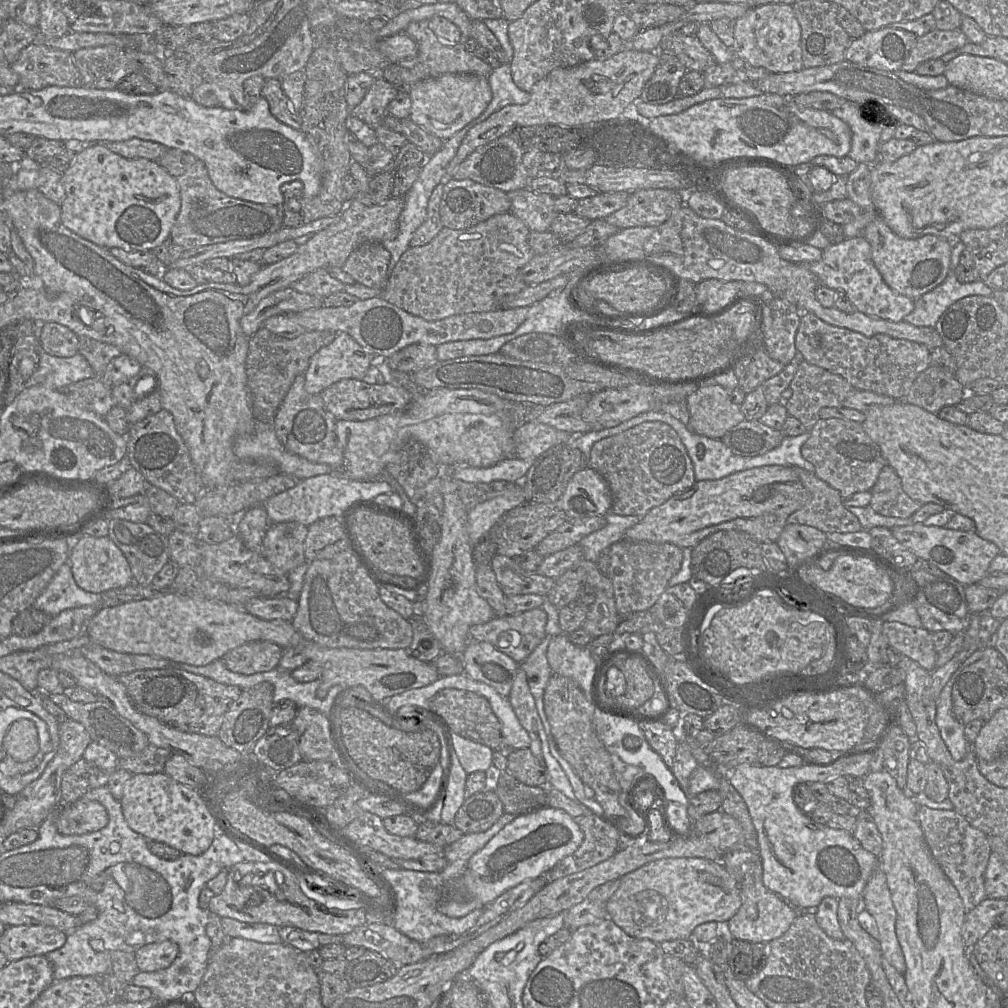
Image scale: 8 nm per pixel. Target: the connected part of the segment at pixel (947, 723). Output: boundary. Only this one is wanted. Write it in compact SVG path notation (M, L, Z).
M978 649L970 655L954 672L942 689L937 700L936 724L940 735L952 758L962 760L972 750L972 745L964 735L965 725L959 722L952 712L952 687L961 671L983 656L983 650Z

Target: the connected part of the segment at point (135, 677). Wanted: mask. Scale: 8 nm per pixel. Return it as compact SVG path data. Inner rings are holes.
M179 668L137 670L121 675L117 679L125 686L133 706L139 712L178 730L207 736L217 736L225 712L242 692L238 686L218 683L203 675Z

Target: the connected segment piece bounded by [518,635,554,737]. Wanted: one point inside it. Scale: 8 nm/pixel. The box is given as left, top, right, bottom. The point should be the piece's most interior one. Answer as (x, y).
(537, 669)

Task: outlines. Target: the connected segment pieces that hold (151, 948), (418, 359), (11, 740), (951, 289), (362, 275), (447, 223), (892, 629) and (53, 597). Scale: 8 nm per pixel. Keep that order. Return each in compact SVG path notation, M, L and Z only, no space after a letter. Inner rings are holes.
M170 940L146 944L135 953L135 960L142 972L154 972L171 965L179 953L178 945Z
M411 344L386 358L390 369L405 373L415 373L437 362L437 348L430 344Z
M27 719L15 721L7 730L2 744L15 761L31 760L39 751L39 736L35 724Z
M949 272L941 284L914 300L914 309L905 316L904 321L935 328L940 316L956 301L972 295L992 296L993 292L981 279L961 283L954 273Z
M366 242L358 246L341 267L357 283L382 289L386 284L390 252L378 242Z
M447 177L440 201L440 218L443 227L453 230L466 229L490 217L510 211L510 199L506 192L485 186L470 179L456 180Z
M886 621L883 623L883 634L888 645L899 654L916 661L929 672L936 668L938 653L934 648L932 633L924 627Z
M67 562L37 597L32 608L54 617L66 609L101 606L100 601L101 594L87 592L76 584L70 563Z

